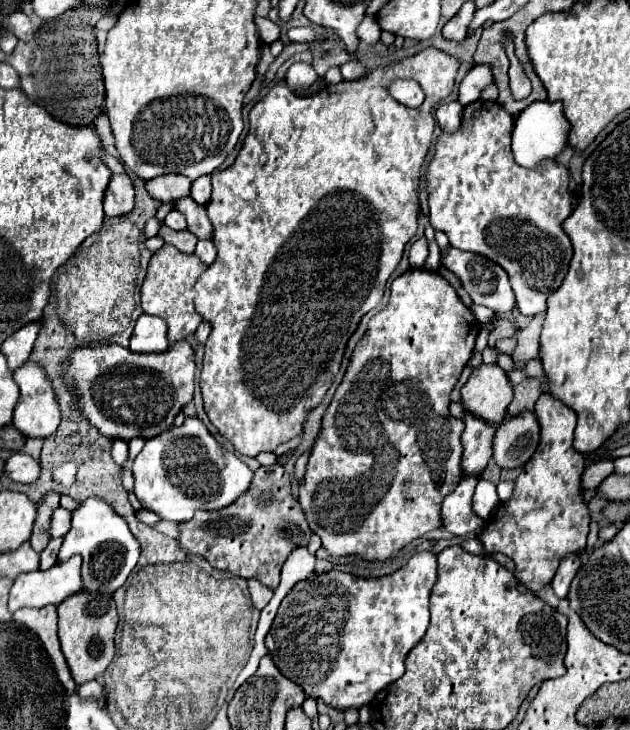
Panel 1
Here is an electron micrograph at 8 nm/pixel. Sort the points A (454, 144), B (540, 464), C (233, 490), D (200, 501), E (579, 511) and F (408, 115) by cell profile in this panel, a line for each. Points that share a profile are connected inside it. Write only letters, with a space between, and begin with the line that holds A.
A
B E
C D
F

